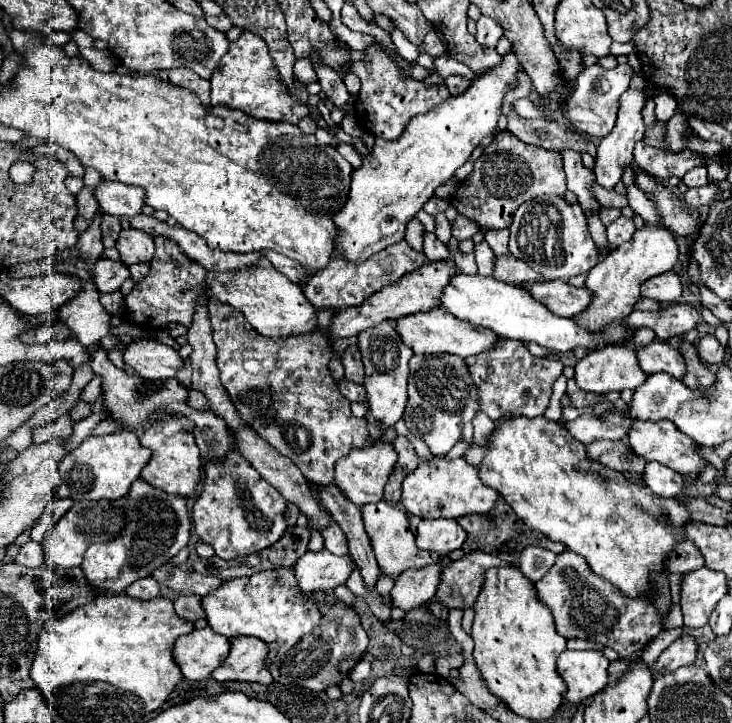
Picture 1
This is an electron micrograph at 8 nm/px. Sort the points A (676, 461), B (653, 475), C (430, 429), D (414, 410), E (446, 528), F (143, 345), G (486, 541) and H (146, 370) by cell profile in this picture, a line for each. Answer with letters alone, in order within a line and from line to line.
A
B
C D
E
F H
G

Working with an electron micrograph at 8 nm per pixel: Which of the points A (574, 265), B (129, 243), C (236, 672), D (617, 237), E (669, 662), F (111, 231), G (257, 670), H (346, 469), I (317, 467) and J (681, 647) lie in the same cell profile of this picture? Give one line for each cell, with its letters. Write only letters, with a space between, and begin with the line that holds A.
A
B
C G
D
E J
F
H
I

